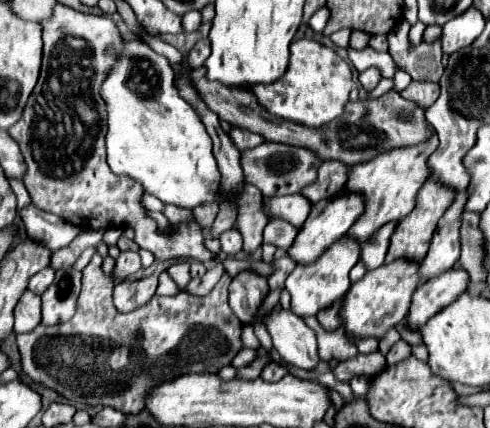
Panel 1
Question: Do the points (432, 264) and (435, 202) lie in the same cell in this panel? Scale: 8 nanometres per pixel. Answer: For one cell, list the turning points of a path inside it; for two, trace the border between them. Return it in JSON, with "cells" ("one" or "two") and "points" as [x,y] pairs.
{"cells":"two","points":[[420,262],[429,252],[439,219],[441,219],[443,213],[455,200],[456,192]]}

